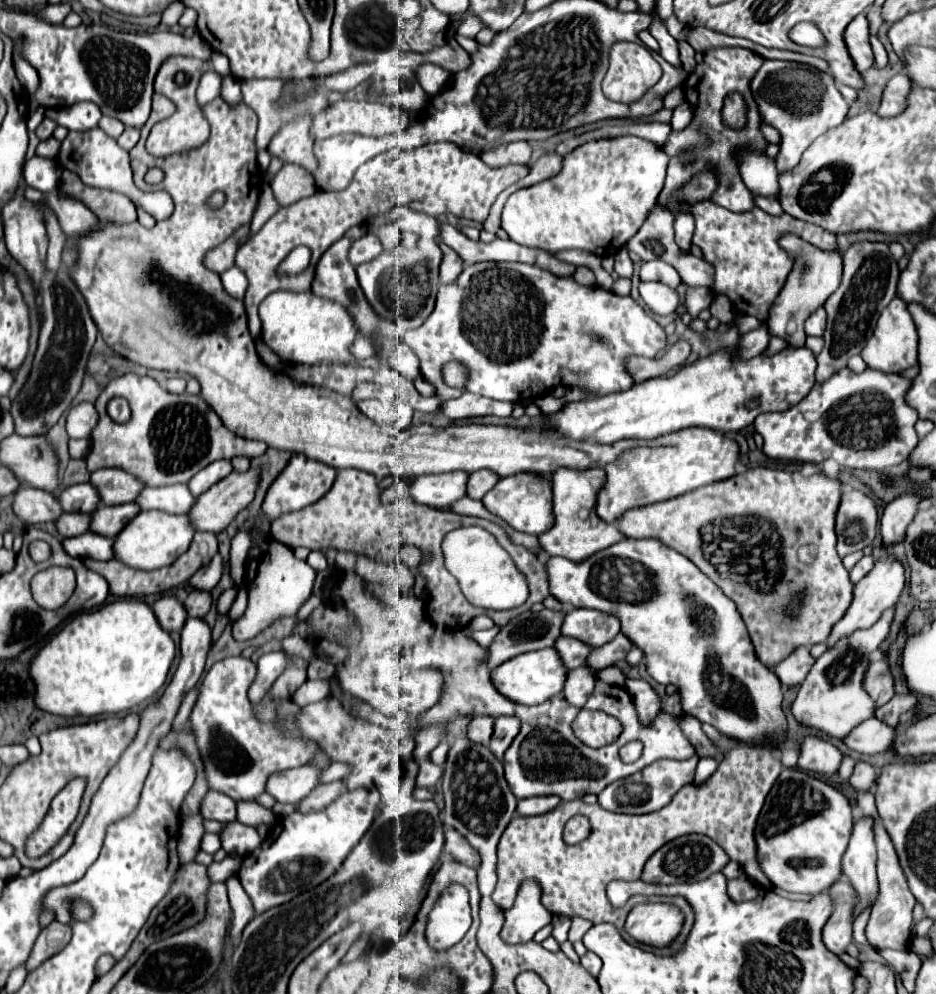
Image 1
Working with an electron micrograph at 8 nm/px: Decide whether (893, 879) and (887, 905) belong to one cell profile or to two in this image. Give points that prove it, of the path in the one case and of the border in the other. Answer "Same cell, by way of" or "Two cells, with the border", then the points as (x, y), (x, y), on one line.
Same cell, by way of (886, 890)

